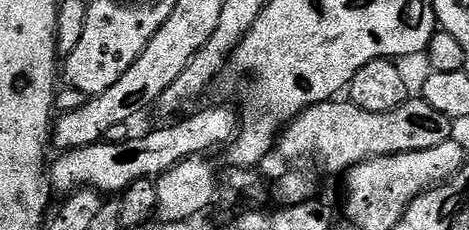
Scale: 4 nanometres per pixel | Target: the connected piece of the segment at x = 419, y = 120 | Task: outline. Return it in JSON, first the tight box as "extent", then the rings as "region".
{"extent":[278,96,453,175],"region":[[[412,96],[408,101],[403,102],[394,112],[366,112],[362,108],[355,106],[351,100],[333,100],[331,102],[319,102],[317,106],[309,106],[303,110],[299,116],[293,118],[291,122],[283,127],[278,138],[278,154],[284,158],[289,158],[289,163],[296,164],[299,158],[309,158],[313,167],[319,168],[325,175],[343,175],[352,166],[360,162],[365,162],[368,158],[378,156],[390,156],[391,154],[401,154],[402,152],[422,152],[436,147],[437,144],[446,144],[453,141],[452,134],[453,119],[442,116],[442,112],[430,108],[423,97]]]}

